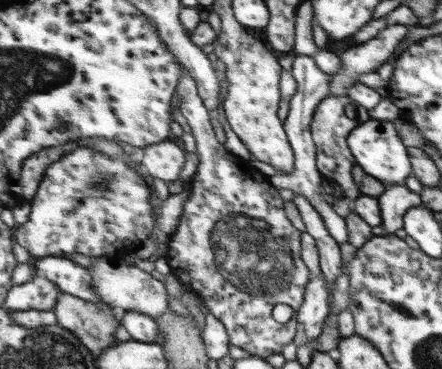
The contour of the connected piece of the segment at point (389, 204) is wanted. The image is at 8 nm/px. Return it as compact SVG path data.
M405 185L387 187L385 194L378 201L384 221L381 227L387 236L394 235L399 229L404 229L404 217L409 209L424 205L422 195L413 193Z

